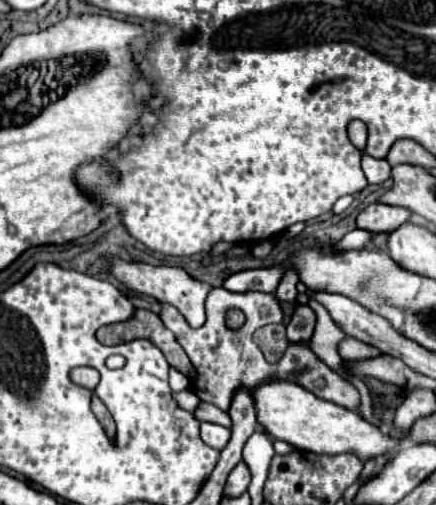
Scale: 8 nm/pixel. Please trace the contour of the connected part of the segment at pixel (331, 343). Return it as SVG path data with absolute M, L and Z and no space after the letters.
M310 298L308 305L317 317L314 333L309 342L310 349L332 370L347 378L342 369L343 360L338 354L338 344L345 338L344 332L330 318L328 311L320 303Z

